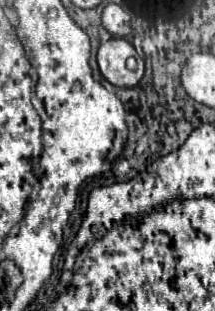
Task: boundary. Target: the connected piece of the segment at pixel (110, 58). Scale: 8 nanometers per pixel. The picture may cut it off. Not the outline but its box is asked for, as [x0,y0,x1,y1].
[97,37,143,87]

